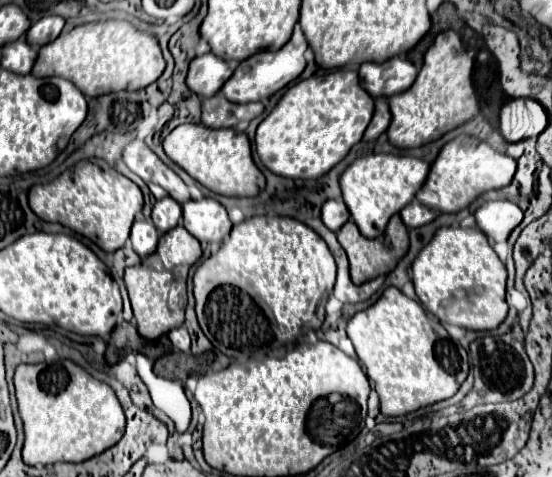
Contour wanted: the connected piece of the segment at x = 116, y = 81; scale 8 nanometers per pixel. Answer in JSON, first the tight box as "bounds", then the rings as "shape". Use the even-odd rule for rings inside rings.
{"bounds":[33,20,165,98],"shape":[[[105,20],[83,24],[39,50],[33,76],[59,76],[71,80],[85,96],[97,98],[117,90],[141,90],[153,84],[165,70],[165,58],[153,34],[141,32],[125,20]]]}

